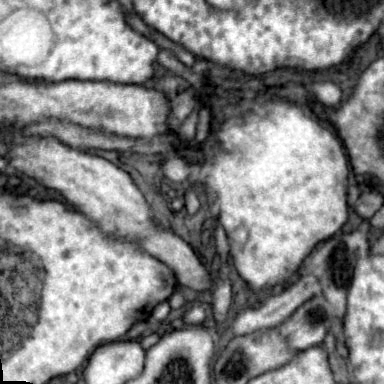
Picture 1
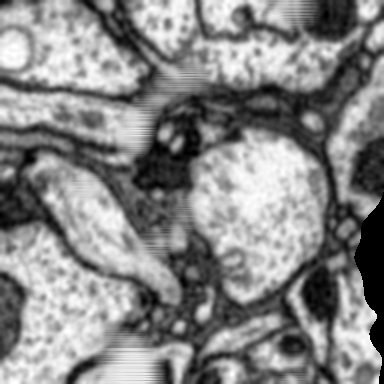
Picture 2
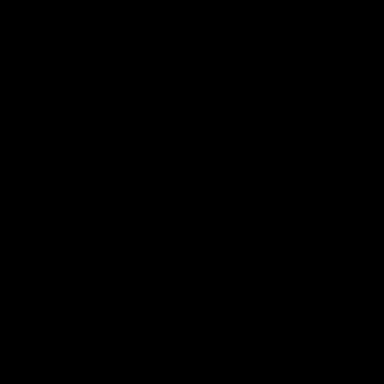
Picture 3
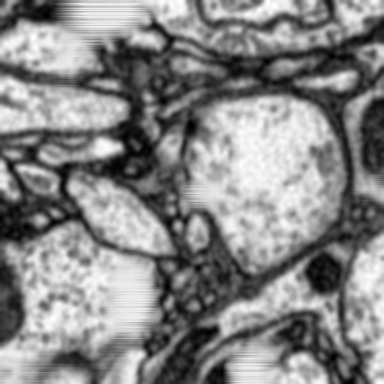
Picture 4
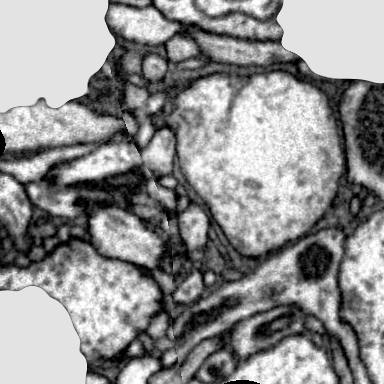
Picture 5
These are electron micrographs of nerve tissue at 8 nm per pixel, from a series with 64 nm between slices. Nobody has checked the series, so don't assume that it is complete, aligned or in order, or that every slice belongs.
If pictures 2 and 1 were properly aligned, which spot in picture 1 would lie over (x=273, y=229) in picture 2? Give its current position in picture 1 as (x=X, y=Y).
(x=282, y=201)

